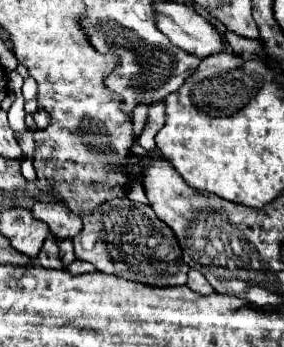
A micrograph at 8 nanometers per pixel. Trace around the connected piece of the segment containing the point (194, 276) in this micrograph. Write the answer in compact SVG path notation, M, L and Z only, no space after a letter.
M189 269L187 287L193 289L195 293L201 293L201 295L211 295L213 293L213 287L209 285L209 281L205 281L205 277L197 269Z

